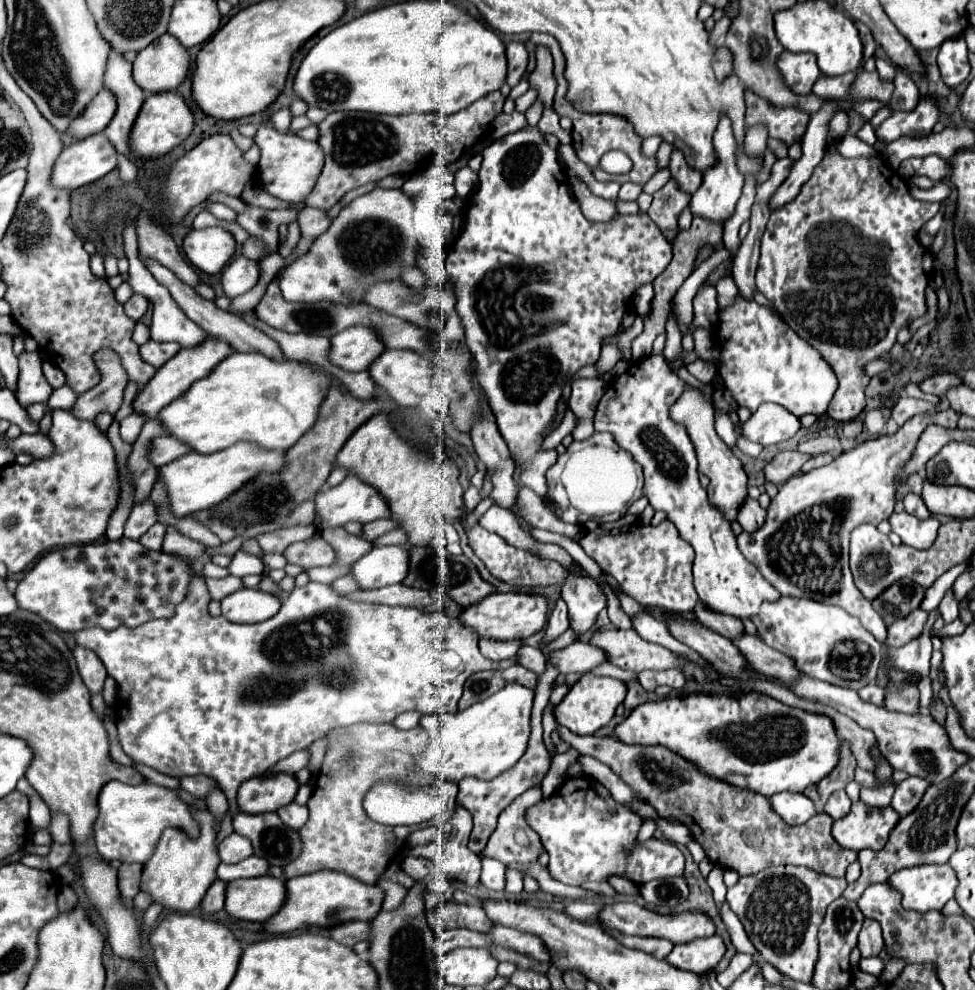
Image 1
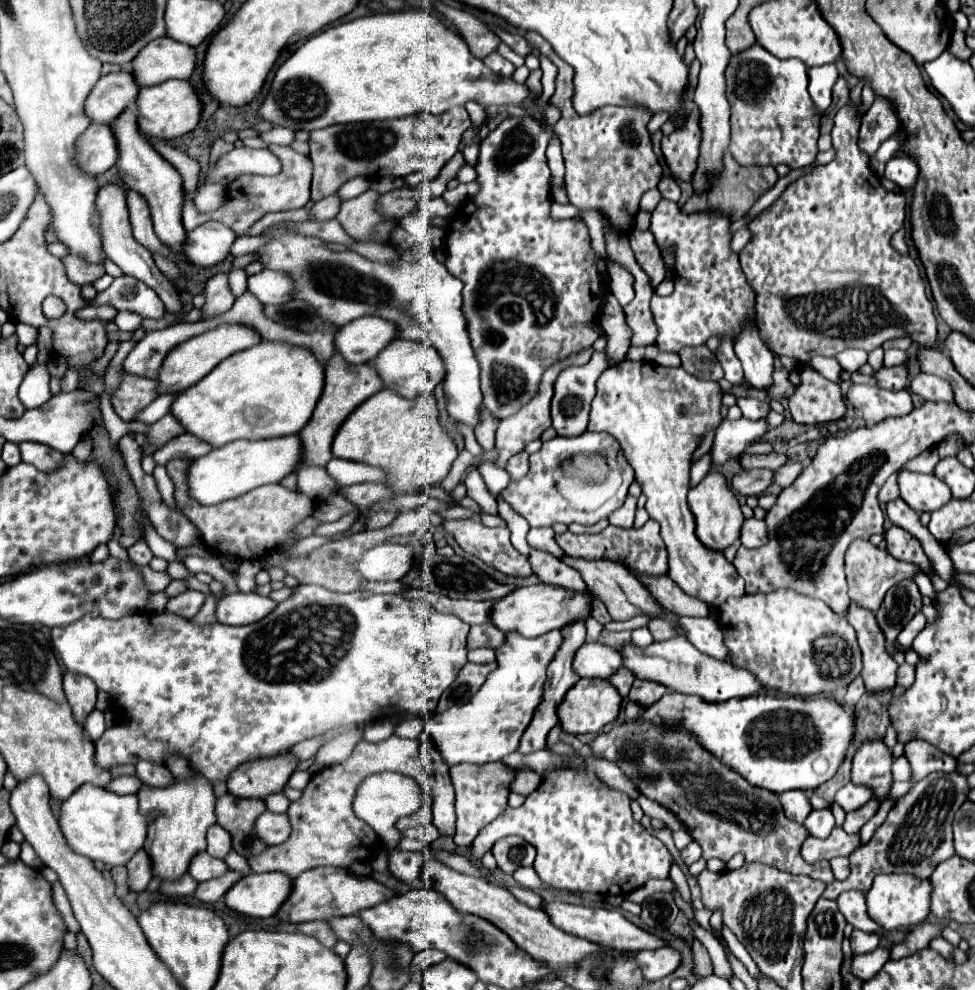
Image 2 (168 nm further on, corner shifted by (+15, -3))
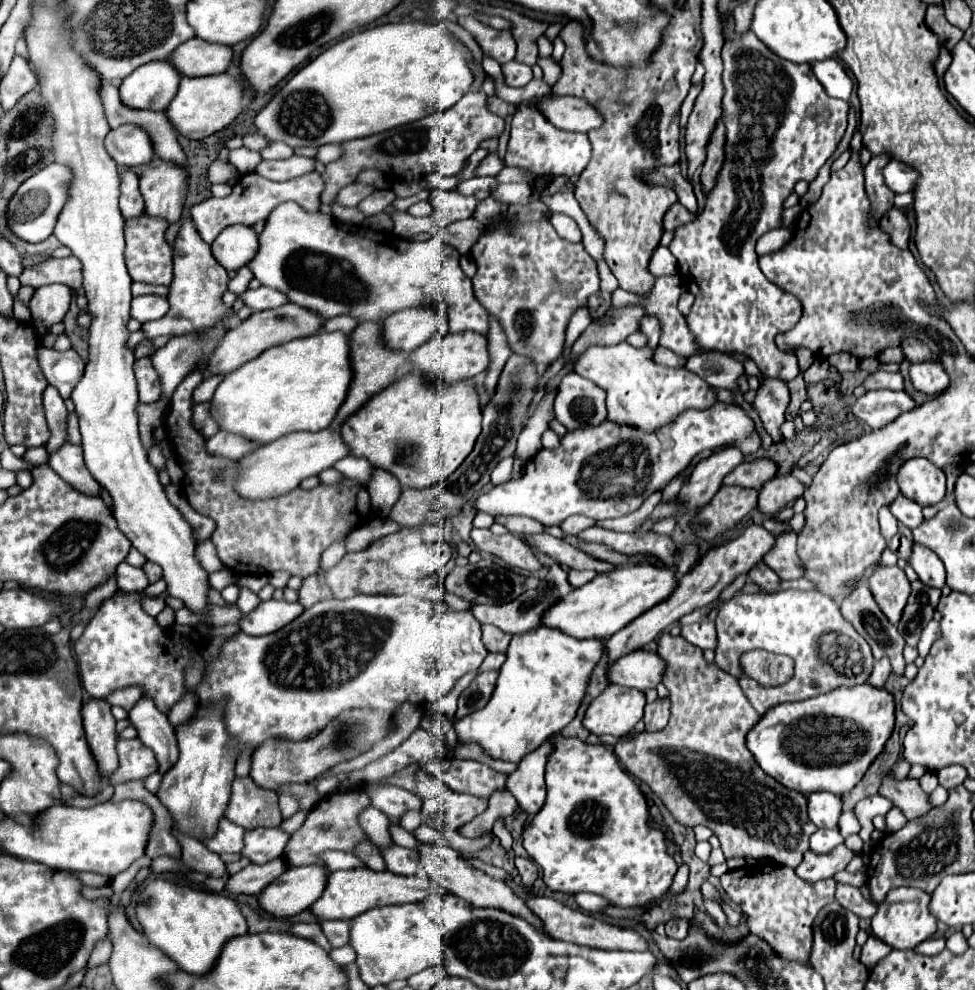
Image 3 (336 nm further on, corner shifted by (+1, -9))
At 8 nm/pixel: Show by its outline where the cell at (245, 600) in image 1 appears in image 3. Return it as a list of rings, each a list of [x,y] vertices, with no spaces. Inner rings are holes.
[[[266,600],[260,602],[258,608],[242,616],[240,630],[250,636],[262,636],[290,624],[290,620],[298,618],[302,612],[304,608],[298,602],[290,604],[286,600]]]

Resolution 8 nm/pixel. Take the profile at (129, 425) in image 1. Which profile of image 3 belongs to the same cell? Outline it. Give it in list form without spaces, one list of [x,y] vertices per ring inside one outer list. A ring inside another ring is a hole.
[[[210,376],[210,378],[206,378],[200,386],[196,386],[196,390],[194,390],[194,394],[192,394],[194,404],[198,404],[198,402],[208,402],[220,382],[222,382],[222,376]]]

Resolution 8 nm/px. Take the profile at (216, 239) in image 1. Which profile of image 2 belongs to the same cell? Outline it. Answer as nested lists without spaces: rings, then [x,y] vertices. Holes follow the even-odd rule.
[[[212,220],[188,232],[184,254],[196,266],[212,266],[230,254],[234,240],[236,240],[234,230]]]

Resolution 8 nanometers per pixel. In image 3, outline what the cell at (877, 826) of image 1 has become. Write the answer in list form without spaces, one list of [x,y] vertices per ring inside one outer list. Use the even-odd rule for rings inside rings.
[[[844,844],[836,846],[834,850],[830,850],[826,854],[808,850],[804,854],[802,864],[796,868],[796,874],[800,878],[804,878],[806,882],[818,882],[824,878],[832,878],[836,872],[844,870],[854,856],[858,856],[858,852],[846,848]]]

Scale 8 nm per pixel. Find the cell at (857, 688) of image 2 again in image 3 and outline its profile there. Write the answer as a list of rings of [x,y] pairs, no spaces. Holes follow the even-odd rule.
[[[878,660],[874,664],[874,670],[872,670],[868,682],[874,688],[884,688],[884,682],[888,680],[888,676],[890,676],[890,662],[888,660]]]

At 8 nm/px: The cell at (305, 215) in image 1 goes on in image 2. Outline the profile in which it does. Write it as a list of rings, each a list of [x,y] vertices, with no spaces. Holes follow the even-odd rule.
[[[330,194],[328,198],[322,198],[320,202],[316,202],[312,208],[310,208],[310,220],[330,220],[330,218],[336,218],[338,210],[340,210],[340,196],[338,194]]]

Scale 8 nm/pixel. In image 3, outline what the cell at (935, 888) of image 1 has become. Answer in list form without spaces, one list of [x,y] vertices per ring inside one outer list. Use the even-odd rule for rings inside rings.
[[[894,888],[888,892],[884,902],[878,906],[876,916],[872,918],[872,934],[880,940],[886,940],[896,950],[912,950],[916,944],[932,938],[936,934],[938,920],[930,912],[930,894],[922,888]]]

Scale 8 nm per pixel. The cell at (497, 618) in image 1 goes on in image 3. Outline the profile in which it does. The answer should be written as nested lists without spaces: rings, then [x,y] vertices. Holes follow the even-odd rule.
[[[616,568],[568,592],[562,600],[544,610],[540,624],[562,630],[572,638],[610,638],[614,632],[630,624],[630,620],[650,610],[654,604],[666,600],[666,596],[670,596],[670,592],[674,590],[674,584],[676,568]]]

